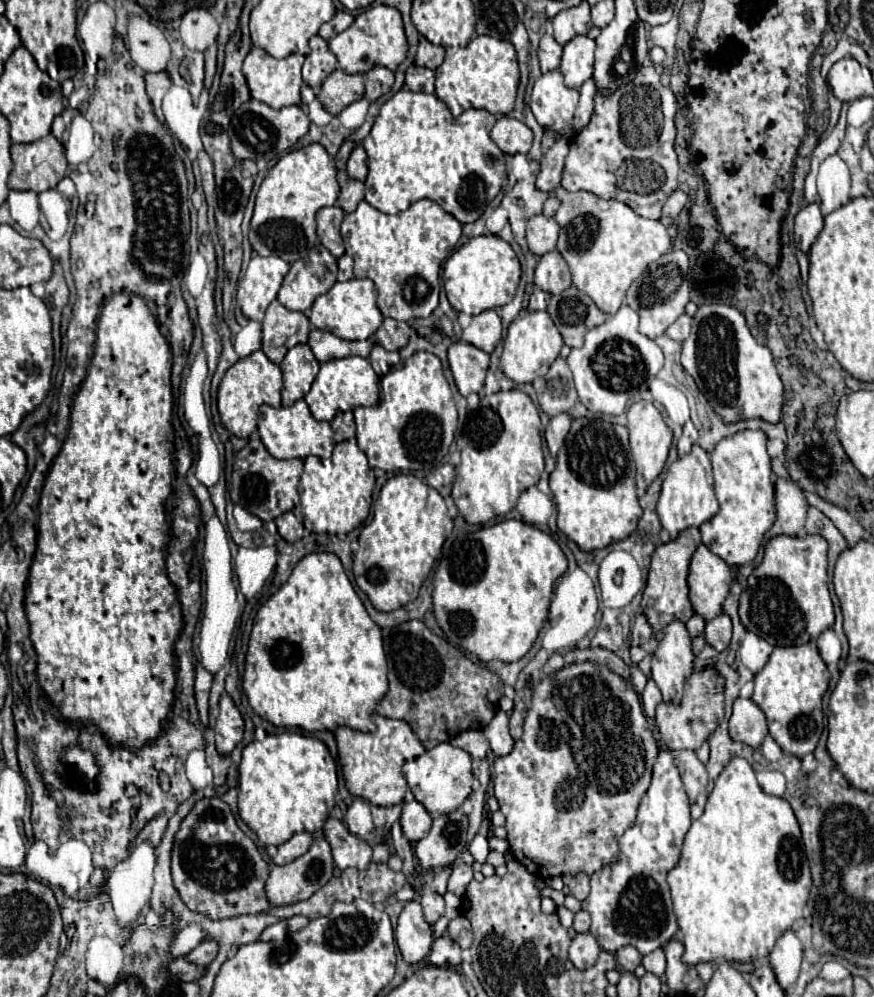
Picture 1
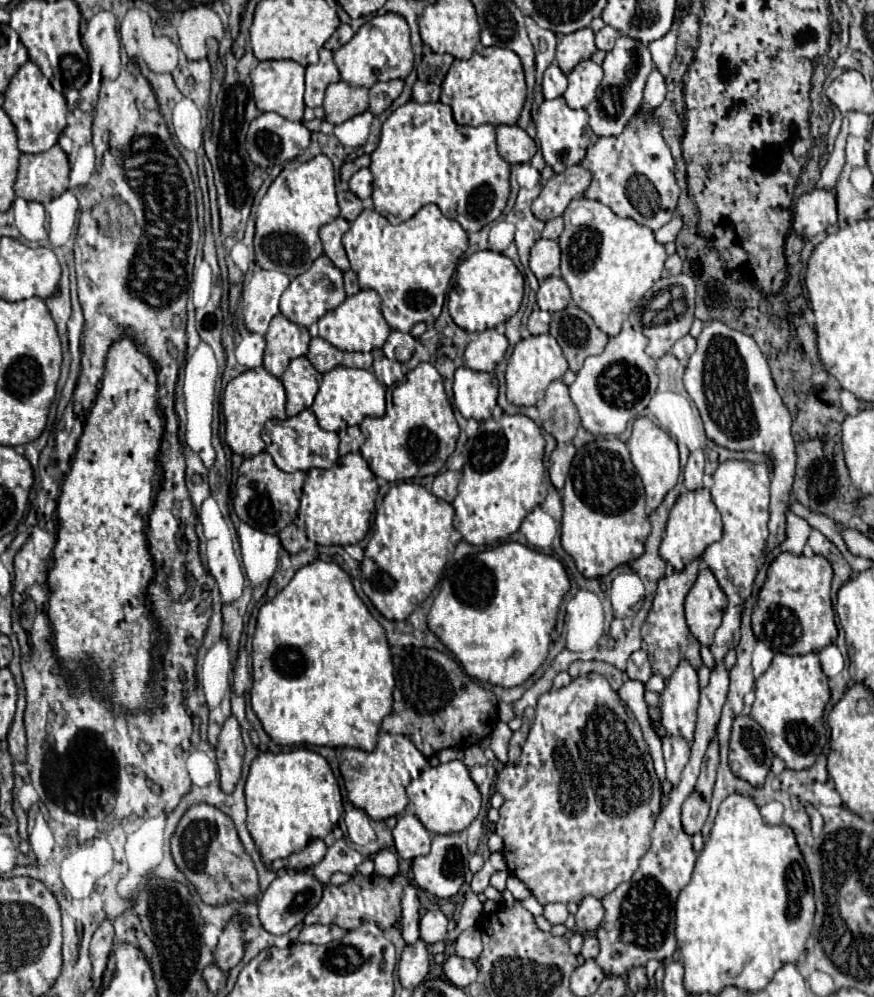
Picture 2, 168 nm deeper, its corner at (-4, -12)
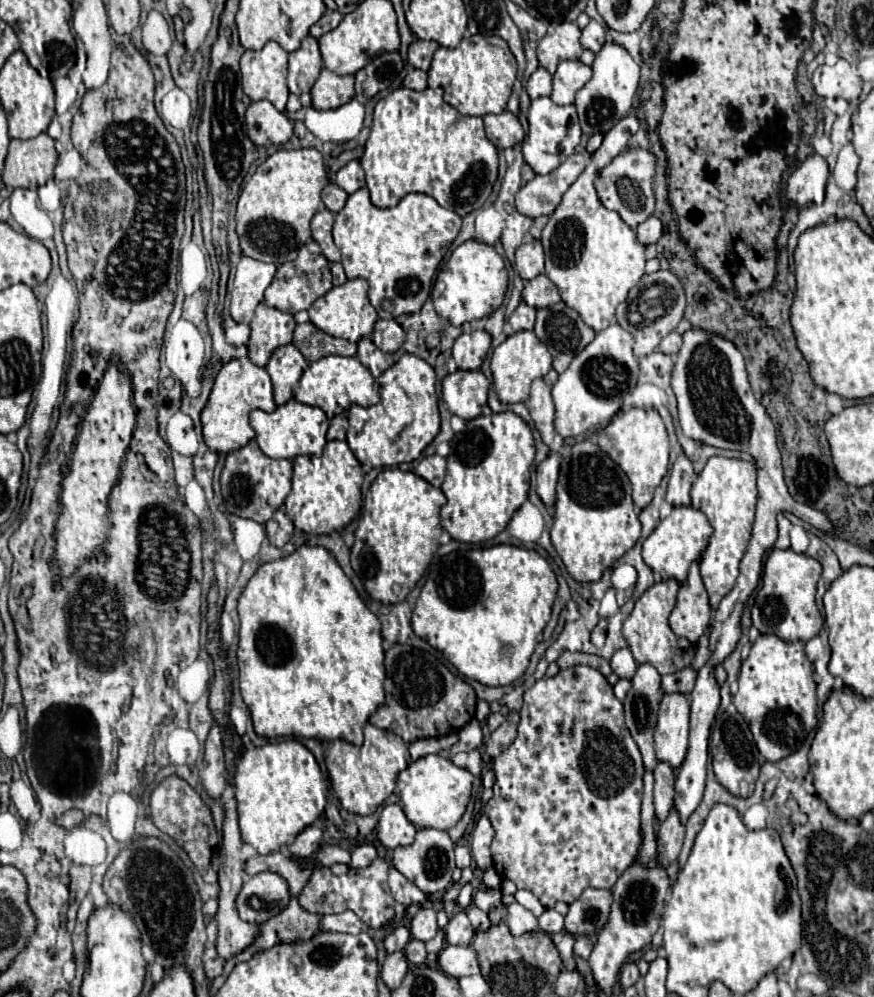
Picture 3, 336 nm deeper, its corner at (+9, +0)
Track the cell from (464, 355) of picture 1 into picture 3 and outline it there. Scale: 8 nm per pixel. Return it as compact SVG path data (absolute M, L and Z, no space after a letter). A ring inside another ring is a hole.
M456 370L442 382L442 400L450 414L462 420L474 420L486 406L490 382L480 370Z

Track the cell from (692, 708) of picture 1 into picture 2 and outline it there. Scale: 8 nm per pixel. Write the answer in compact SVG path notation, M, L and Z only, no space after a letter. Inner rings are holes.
M665 736L663 738L663 756L665 756L665 766L667 766L667 780L671 784L679 782L681 770L689 762L689 754L691 754L691 746L681 736Z

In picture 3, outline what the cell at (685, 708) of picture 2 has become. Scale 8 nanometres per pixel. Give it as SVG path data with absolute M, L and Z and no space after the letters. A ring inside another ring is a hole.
M666 694L662 698L654 732L656 758L658 762L668 762L674 770L680 768L688 750L688 714L690 704L686 696Z

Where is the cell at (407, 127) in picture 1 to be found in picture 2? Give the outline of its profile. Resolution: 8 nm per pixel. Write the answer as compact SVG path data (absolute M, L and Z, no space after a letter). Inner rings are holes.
M409 100L397 108L383 124L381 140L371 154L369 170L373 172L371 206L391 224L401 224L423 206L435 204L447 218L457 220L461 228L471 234L495 222L503 214L509 198L509 164L497 152L495 126L461 126L453 120L451 108L443 102L415 104Z

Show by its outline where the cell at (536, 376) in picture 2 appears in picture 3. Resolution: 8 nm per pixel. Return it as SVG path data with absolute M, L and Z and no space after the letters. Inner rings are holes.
M524 330L508 336L506 342L502 342L490 360L492 368L492 378L494 378L494 388L502 404L516 404L516 402L526 402L530 394L530 384L536 378L544 378L550 368L552 368L552 356L546 350L546 346L536 338L534 332Z

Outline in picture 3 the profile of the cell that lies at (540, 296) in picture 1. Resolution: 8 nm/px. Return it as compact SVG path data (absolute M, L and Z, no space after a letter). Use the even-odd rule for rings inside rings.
M520 302L520 306L514 310L514 314L508 318L514 332L520 330L534 330L536 310L530 308L526 302Z

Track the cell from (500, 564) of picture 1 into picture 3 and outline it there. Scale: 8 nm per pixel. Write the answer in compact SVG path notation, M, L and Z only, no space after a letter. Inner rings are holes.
M510 544L458 550L444 556L430 568L412 614L412 628L418 638L440 650L462 676L486 686L508 686L524 676L530 656L538 644L538 636L550 620L556 590L558 582L550 564L534 550Z

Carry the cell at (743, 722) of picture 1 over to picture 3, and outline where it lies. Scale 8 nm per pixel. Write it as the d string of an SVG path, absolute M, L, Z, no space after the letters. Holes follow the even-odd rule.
M724 712L722 716L718 716L712 736L710 736L710 746L708 746L710 754L712 754L712 768L716 774L716 780L734 796L738 798L746 798L754 792L754 784L758 780L758 770L760 770L760 762L758 762L758 752L754 746L754 738L752 732L746 724L746 720L734 712L728 714Z

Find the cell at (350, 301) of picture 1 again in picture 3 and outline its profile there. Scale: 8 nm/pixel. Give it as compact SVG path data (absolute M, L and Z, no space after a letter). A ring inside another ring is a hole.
M362 278L348 280L342 286L334 286L330 292L326 292L322 298L318 298L310 306L310 310L308 310L310 322L314 326L318 326L320 330L324 330L326 334L336 336L336 338L344 338L344 340L350 340L350 342L358 342L360 338L370 336L372 328L378 320L378 314L376 314L374 306L370 304L366 292L368 292L368 284Z

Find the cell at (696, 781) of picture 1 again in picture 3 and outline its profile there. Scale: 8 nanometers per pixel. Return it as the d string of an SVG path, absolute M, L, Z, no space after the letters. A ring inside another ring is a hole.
M672 810L668 820L658 828L658 864L668 868L680 854L684 840L684 824L678 818L678 812Z

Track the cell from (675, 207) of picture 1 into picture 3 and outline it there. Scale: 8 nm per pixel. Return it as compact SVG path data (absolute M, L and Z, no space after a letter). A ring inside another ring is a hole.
M650 216L648 220L644 220L642 224L638 224L636 228L636 238L642 246L648 246L648 244L656 244L658 238L662 236L662 222L654 216Z

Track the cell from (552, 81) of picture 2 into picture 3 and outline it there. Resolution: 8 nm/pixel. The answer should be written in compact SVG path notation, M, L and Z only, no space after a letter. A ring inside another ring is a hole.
M538 68L526 82L526 90L528 90L528 96L532 100L536 98L542 98L542 96L550 96L552 92L552 74L544 68Z

